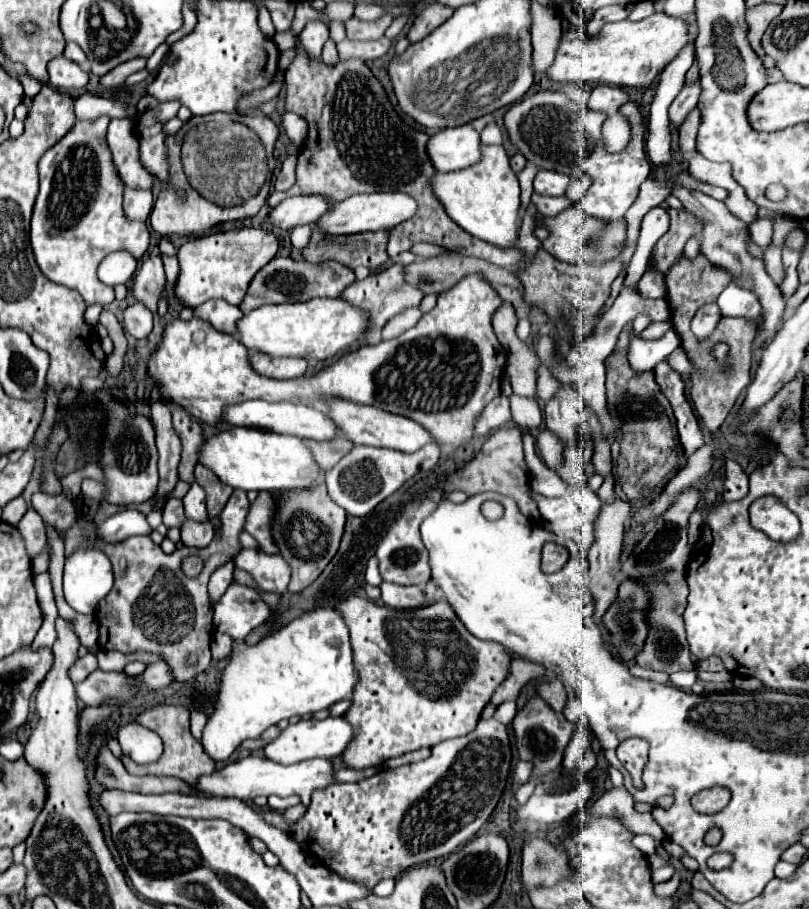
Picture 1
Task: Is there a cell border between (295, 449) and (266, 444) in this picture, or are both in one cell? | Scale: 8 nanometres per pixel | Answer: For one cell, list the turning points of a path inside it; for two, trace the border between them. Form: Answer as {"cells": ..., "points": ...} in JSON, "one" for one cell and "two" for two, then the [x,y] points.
{"cells":"one","points":[[281,446]]}

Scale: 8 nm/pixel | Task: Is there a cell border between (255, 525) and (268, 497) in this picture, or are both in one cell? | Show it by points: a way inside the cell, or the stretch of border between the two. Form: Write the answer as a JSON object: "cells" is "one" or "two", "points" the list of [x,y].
{"cells":"one","points":[[260,511]]}

